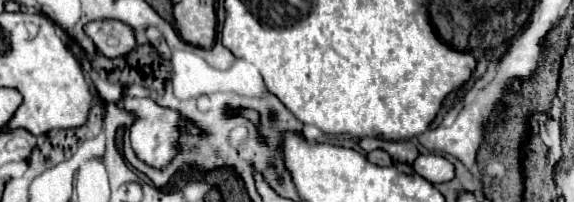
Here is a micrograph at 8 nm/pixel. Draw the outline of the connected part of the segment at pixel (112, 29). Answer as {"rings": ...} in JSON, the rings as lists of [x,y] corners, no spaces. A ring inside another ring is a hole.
{"rings":[[[88,21],[84,25],[84,31],[104,57],[108,57],[108,43],[132,43],[132,29],[120,21]]]}

